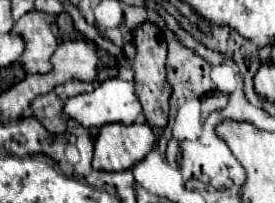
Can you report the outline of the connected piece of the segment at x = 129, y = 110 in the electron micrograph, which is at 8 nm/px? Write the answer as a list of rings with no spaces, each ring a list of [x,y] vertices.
[[[109,78],[103,84],[99,84],[95,90],[77,94],[77,96],[69,98],[69,102],[65,102],[65,116],[77,120],[85,128],[91,128],[91,126],[101,128],[101,126],[113,124],[113,122],[133,124],[141,114],[143,114],[143,110],[141,110],[141,102],[139,102],[139,98],[135,94],[133,82],[121,80],[121,78]]]

